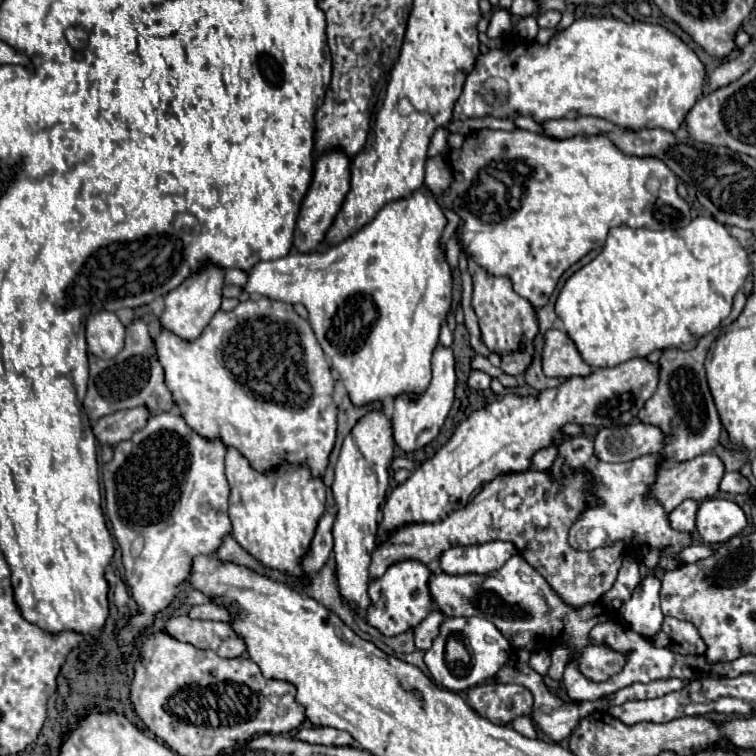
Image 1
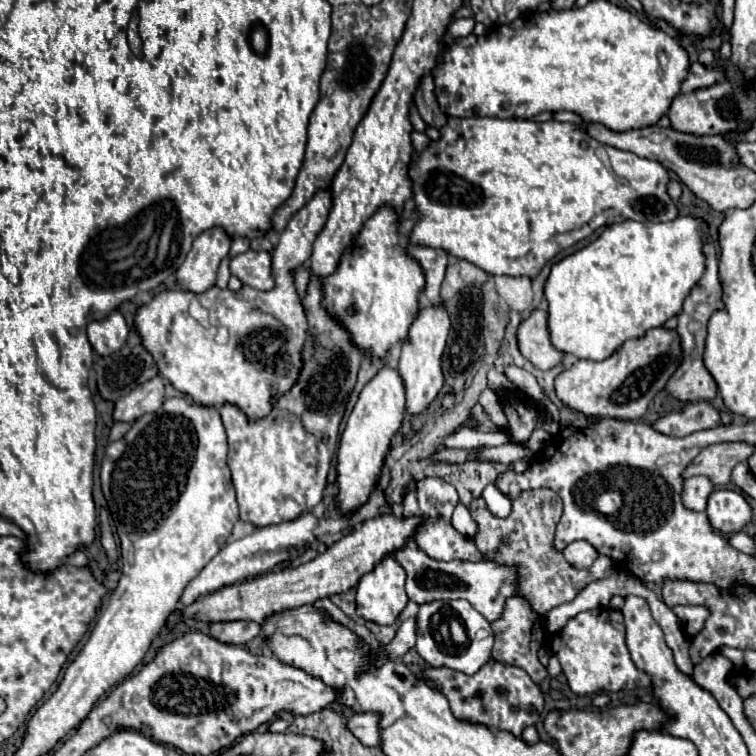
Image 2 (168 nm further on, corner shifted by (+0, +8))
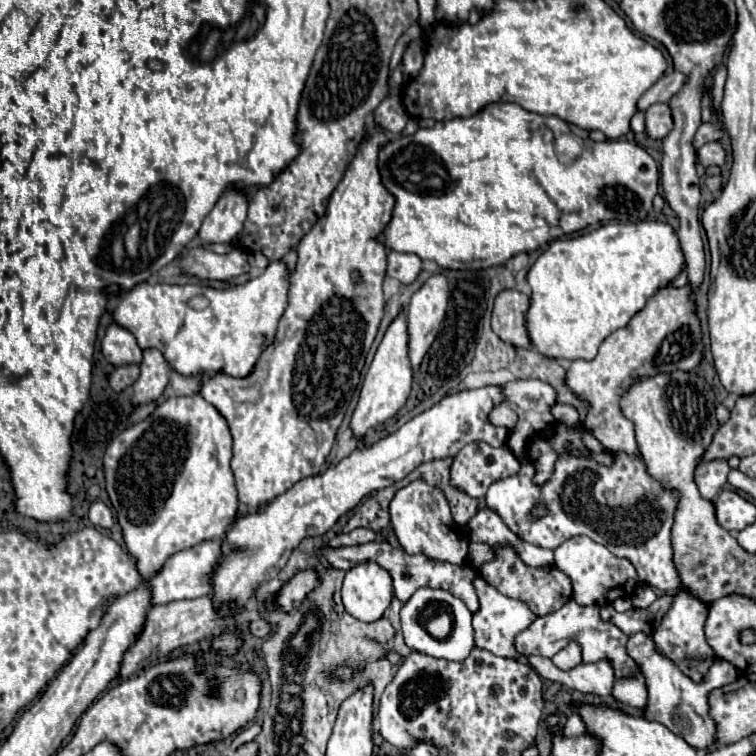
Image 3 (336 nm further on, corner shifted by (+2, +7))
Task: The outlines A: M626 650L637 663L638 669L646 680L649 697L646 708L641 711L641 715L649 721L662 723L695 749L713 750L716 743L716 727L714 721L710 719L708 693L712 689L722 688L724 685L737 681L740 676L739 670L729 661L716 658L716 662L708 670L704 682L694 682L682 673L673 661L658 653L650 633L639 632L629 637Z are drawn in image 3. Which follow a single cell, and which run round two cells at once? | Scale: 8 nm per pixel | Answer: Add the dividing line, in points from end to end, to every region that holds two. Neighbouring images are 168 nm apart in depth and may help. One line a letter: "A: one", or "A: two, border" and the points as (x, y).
A: one

